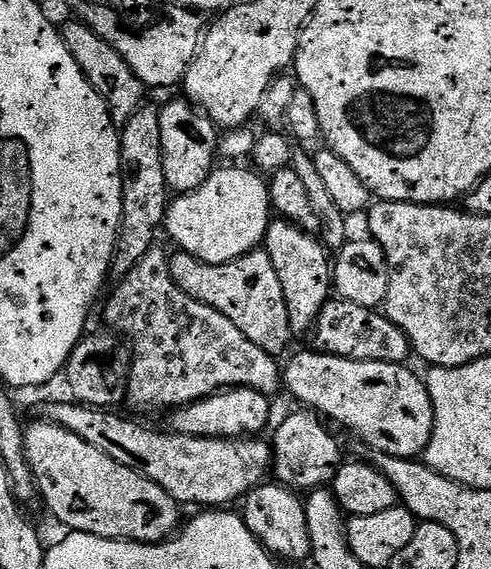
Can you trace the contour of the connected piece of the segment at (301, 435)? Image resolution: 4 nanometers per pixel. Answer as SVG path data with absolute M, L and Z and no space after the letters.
M299 412L303 413L289 414L275 429L273 477L288 489L307 491L334 482L335 471L343 464L345 454L338 439L327 430L328 422L318 412Z

